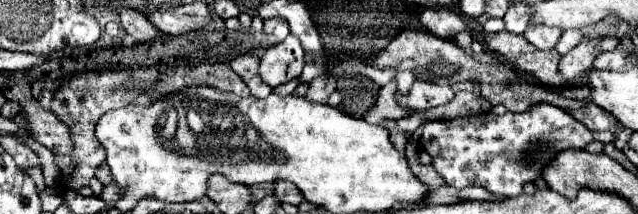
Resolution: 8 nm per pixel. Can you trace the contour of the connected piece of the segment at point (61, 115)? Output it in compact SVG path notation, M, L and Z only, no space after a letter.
M199 64L199 66L137 66L137 68L119 68L119 70L93 70L71 76L61 86L57 86L51 112L69 126L73 150L71 154L59 156L55 154L55 164L59 168L61 186L67 190L81 190L89 186L89 180L95 176L95 168L103 162L103 146L95 138L95 124L99 118L113 110L127 104L143 104L149 106L157 98L167 98L167 94L179 92L185 86L213 86L225 92L233 92L237 96L249 96L249 88L245 82L231 70L229 64Z

